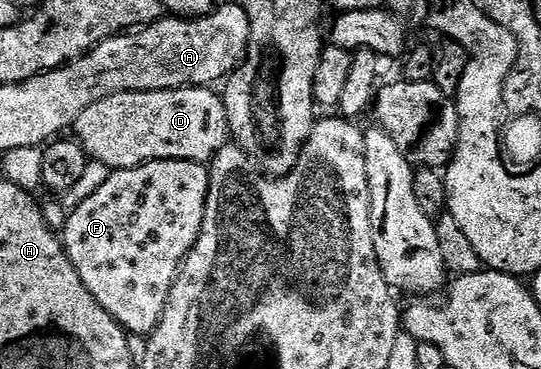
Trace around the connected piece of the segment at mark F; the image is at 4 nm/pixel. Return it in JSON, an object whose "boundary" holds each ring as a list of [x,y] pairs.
{"boundary":[[[149,161],[140,167],[113,170],[106,183],[69,210],[66,224],[60,230],[68,259],[76,267],[76,275],[80,275],[80,283],[92,291],[92,299],[127,334],[148,335],[158,326],[182,260],[192,251],[202,230],[209,182],[210,170],[203,162]]]}

